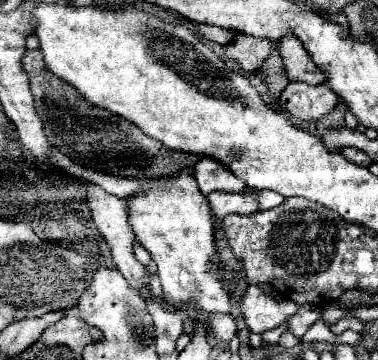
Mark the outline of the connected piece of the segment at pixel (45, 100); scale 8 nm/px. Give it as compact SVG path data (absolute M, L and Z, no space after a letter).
M27 50L23 54L23 70L29 76L35 108L43 120L47 140L59 152L69 156L83 168L107 172L121 178L161 178L171 176L175 170L191 168L201 156L187 156L187 152L175 152L159 140L151 140L135 124L125 122L113 112L105 112L89 104L77 88L59 80L43 64L43 54L39 50Z

